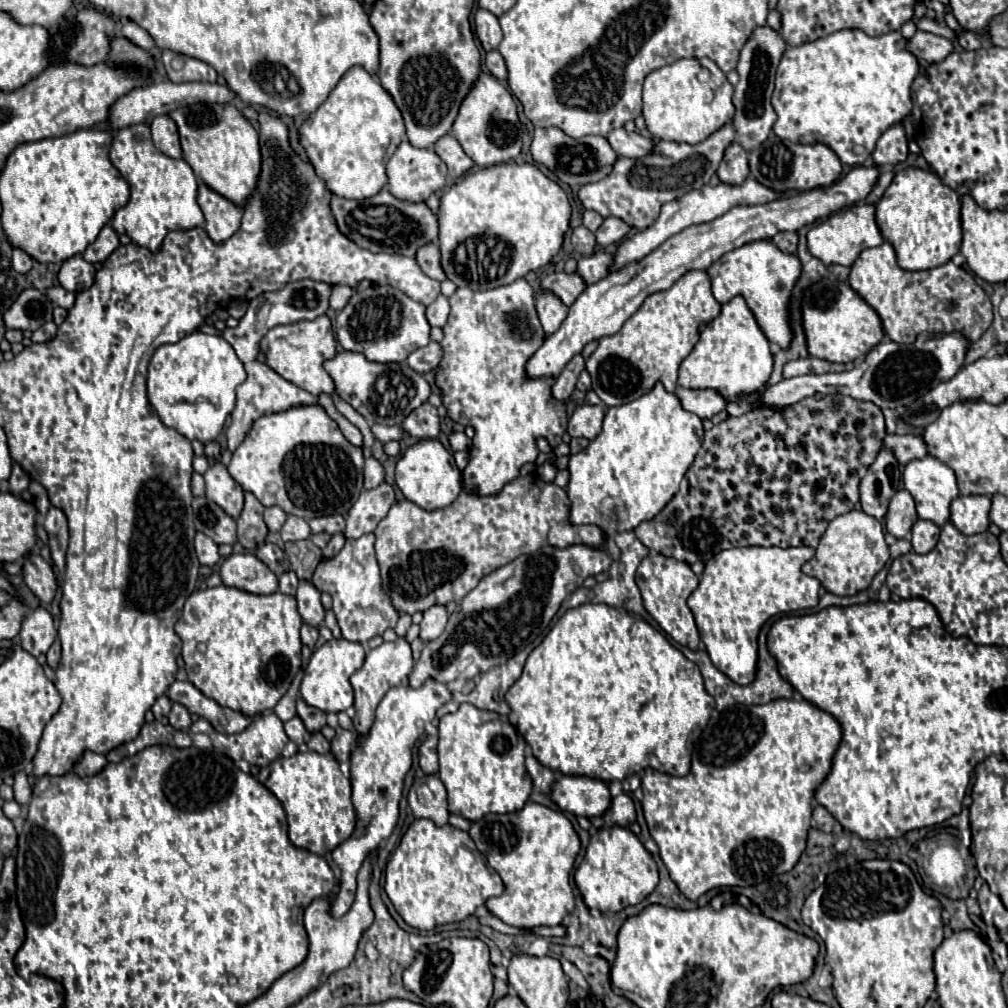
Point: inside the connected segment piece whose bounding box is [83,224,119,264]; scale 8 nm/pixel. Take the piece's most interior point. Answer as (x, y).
(107, 241)

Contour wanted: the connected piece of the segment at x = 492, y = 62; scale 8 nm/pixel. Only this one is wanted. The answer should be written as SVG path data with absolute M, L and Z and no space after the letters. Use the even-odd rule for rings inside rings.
M491 50L491 52L487 52L487 56L485 56L485 66L487 66L487 70L499 80L499 82L507 82L507 68L505 68L505 60L503 60L503 56L497 52L497 50Z

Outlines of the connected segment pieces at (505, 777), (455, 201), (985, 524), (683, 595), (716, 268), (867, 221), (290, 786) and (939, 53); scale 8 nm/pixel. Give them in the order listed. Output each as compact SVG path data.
M461 704L457 712L439 720L439 778L447 788L449 812L471 822L489 812L507 814L521 810L531 794L533 782L525 770L525 740L507 718Z
M497 164L465 174L439 198L441 266L455 286L491 290L553 260L569 228L567 194L533 164Z
M957 496L949 510L949 520L961 534L979 534L989 528L989 496Z
M653 554L653 556L645 556L637 568L635 574L635 582L641 590L643 602L645 602L645 610L655 618L655 622L679 644L697 650L699 646L699 632L693 620L691 610L687 608L687 598L689 594L697 588L699 578L695 576L695 572L691 570L691 566L687 562L679 562L675 558L663 556L663 554Z
M755 240L741 248L735 248L723 254L715 264L707 268L711 278L711 290L717 302L725 304L733 296L743 296L749 310L755 314L755 320L769 342L777 344L779 348L787 348L793 332L789 328L789 298L791 290L801 274L801 262L795 254L783 254L773 242L769 240Z
M853 204L849 208L843 208L823 222L819 222L815 228L809 230L807 234L807 248L815 258L819 258L825 266L829 264L841 264L841 266L851 266L861 250L881 246L883 236L877 228L875 222L875 206L873 204Z
M297 752L291 758L277 758L261 768L259 780L283 804L289 822L289 838L297 848L319 856L329 854L355 830L355 808L351 804L351 782L339 770L333 756L317 752Z
M917 32L909 42L907 42L907 50L911 50L917 58L931 62L943 62L943 58L947 58L947 54L953 52L953 42L947 38L939 38L935 34L927 34L927 32Z

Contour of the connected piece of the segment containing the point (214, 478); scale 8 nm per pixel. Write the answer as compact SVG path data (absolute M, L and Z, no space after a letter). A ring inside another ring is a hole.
M221 462L209 466L203 474L207 484L207 498L217 502L229 516L237 518L243 510L243 488L231 478Z

